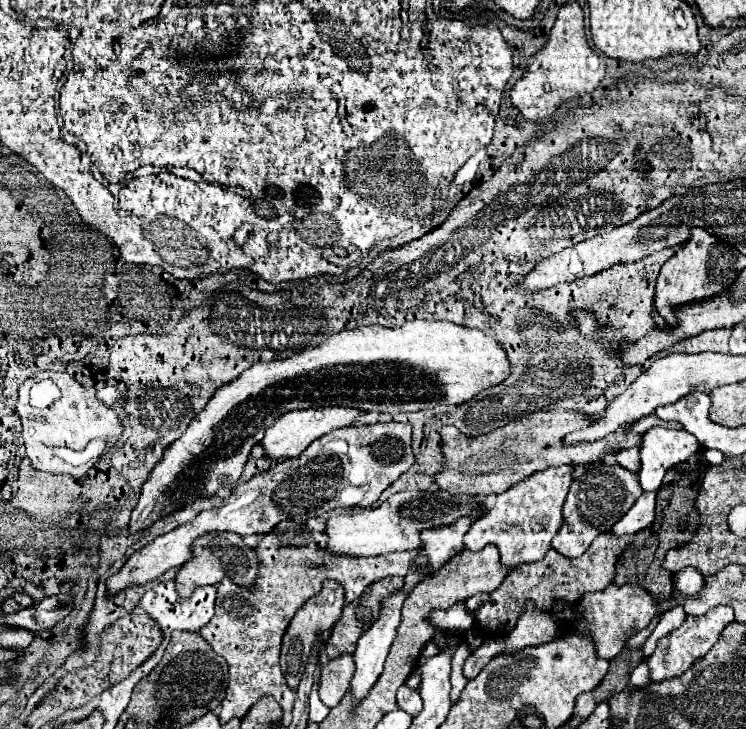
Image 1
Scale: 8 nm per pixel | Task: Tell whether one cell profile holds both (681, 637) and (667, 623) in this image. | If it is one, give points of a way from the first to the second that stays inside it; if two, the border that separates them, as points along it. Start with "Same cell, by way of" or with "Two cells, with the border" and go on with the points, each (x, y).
Two cells, with the border (645, 657), (653, 654), (658, 640), (672, 632), (672, 630), (679, 628), (687, 615)

